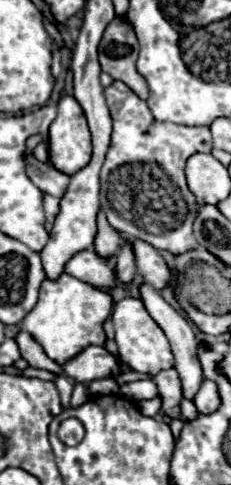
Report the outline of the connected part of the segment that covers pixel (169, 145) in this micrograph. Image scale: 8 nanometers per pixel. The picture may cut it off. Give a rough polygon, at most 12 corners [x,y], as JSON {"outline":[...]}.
{"outline":[[124,82],[100,206],[156,250],[196,248],[184,164],[210,128],[152,118]]}

